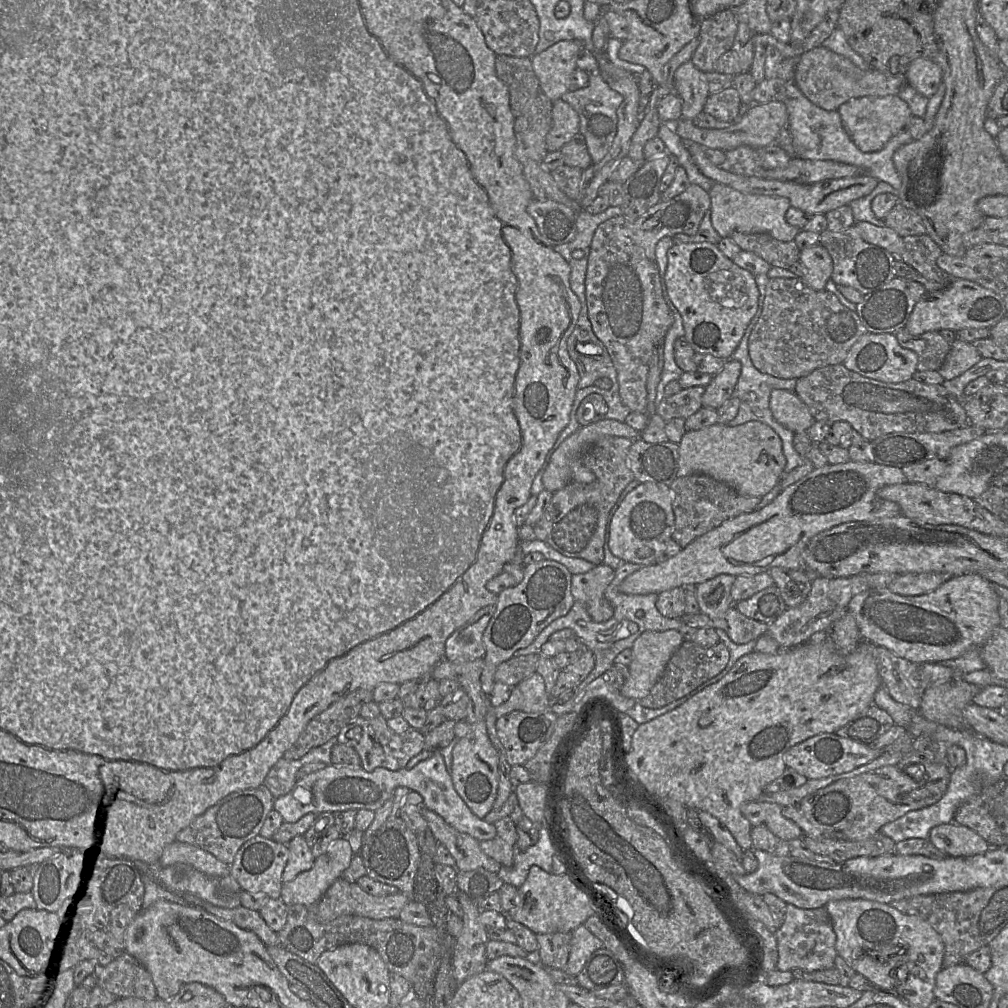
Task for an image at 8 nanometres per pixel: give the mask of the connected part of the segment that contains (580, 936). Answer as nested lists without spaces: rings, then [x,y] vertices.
[[[584,924],[571,933],[570,954],[564,971],[570,975],[577,976],[589,957],[596,950],[603,948],[603,943]]]

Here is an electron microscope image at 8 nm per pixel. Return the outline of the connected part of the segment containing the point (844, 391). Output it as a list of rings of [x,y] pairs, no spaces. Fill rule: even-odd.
[[[843,364],[827,365],[799,378],[795,393],[807,405],[816,421],[828,425],[846,421],[866,441],[892,432],[939,433],[968,425],[963,401],[958,400],[942,384],[926,384],[914,378],[899,383],[882,382],[849,370]]]

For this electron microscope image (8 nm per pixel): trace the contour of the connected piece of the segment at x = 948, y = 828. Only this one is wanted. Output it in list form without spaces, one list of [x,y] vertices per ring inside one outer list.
[[[953,821],[933,827],[928,840],[937,849],[952,857],[974,856],[990,848],[975,831]]]

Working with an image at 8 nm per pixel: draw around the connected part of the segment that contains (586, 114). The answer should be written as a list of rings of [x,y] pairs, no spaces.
[[[599,71],[589,73],[588,86],[568,91],[560,99],[567,102],[579,115],[579,133],[586,141],[588,152],[594,164],[601,161],[608,153],[617,132],[617,109],[623,101],[618,92],[612,90]]]

